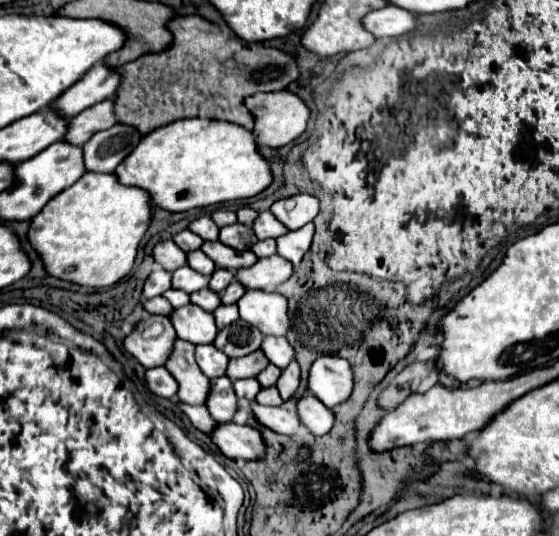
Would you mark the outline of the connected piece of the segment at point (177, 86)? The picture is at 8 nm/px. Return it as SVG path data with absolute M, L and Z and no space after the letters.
M183 16L167 22L173 44L161 52L143 54L115 68L121 82L115 92L117 124L133 126L141 134L181 118L205 118L233 122L249 128L253 118L243 110L243 98L257 92L277 92L297 76L293 56L275 48L245 44L231 34L221 34L199 16Z

